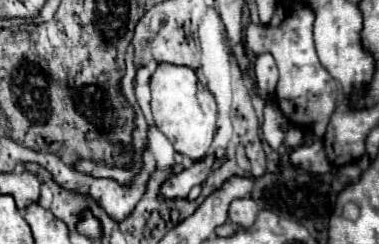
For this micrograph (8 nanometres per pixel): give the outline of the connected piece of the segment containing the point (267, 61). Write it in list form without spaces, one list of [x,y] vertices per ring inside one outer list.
[[[270,53],[258,55],[258,59],[254,63],[254,71],[256,71],[256,83],[258,83],[260,97],[264,101],[274,99],[276,83],[278,83],[278,69],[276,69],[274,57]]]

